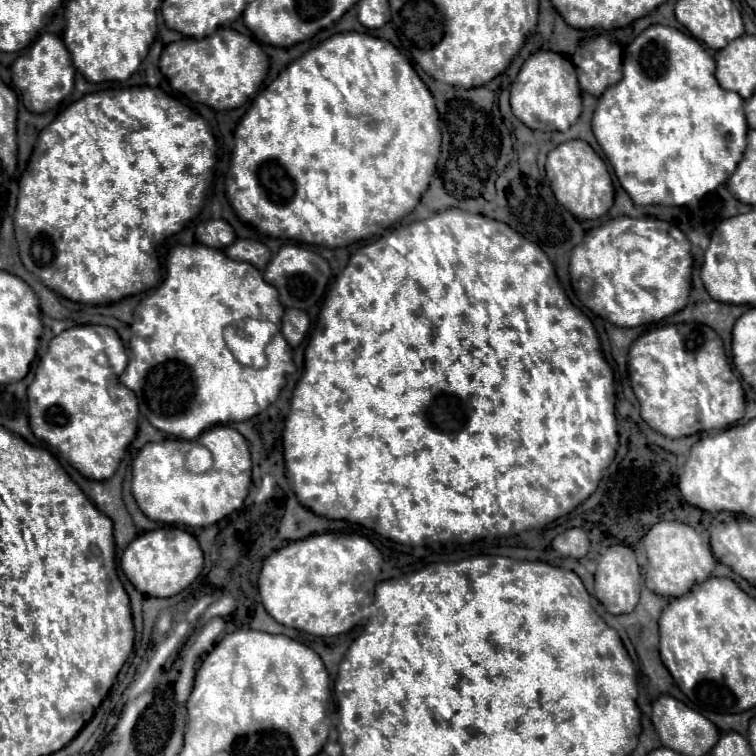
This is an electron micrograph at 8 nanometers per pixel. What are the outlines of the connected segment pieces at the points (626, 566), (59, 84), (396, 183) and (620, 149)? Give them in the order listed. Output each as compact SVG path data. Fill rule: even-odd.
M610 547L598 561L596 599L606 611L620 615L634 611L640 595L640 567L628 547Z
M42 33L12 65L12 85L22 93L22 103L30 113L46 113L66 99L74 89L74 67L62 39Z
M338 33L304 53L300 59L290 63L270 85L264 87L252 100L248 113L242 117L234 133L236 147L232 152L232 167L226 175L226 193L236 215L247 225L276 239L292 239L308 245L322 247L346 247L354 241L376 237L378 225L390 227L406 217L418 205L422 193L428 189L430 177L434 175L440 157L440 129L438 111L434 97L412 69L410 61L390 43L368 33Z
M650 25L648 29L644 29L624 51L624 77L608 87L602 97L598 99L598 107L594 111L592 117L592 131L594 137L600 145L605 159L614 167L614 173L620 181L620 185L626 189L626 193L632 197L632 201L636 205L663 205L663 206L682 206L690 207L699 204L706 193L714 191L718 185L726 183L728 177L732 175L732 169L736 169L736 165L740 163L740 157L744 155L744 145L746 145L746 133L748 133L748 125L744 119L744 99L738 93L726 91L718 85L716 77L714 77L714 69L716 63L714 59L708 55L708 51L704 49L704 45L700 41L696 41L694 37L690 37L688 33L682 33L674 27L666 27L666 25Z

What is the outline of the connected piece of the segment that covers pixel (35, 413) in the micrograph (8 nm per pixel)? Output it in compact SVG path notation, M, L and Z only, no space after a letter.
M78 325L50 341L48 353L28 387L32 433L56 449L88 479L110 479L136 435L136 395L118 383L126 365L126 349L112 327Z

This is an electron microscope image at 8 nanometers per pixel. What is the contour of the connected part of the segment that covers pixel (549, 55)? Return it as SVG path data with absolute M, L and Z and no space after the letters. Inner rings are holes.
M538 51L534 53L520 69L516 81L512 83L510 105L514 115L530 129L554 129L554 131L568 131L580 111L580 87L576 81L576 69L566 55L558 55L554 51ZM540 113L550 113L552 119L540 119Z

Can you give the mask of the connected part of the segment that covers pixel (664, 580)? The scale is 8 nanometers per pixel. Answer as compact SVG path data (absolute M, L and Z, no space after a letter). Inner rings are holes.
M660 521L644 537L644 549L652 571L646 575L646 587L656 595L664 597L682 597L696 583L704 583L716 565L716 559L710 551L710 545L686 523L678 521Z

